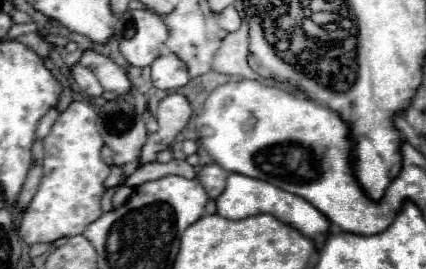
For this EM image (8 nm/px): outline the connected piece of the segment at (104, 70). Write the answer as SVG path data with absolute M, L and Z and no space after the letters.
M96 50L84 52L80 64L86 66L88 70L92 70L100 78L100 84L104 86L104 90L108 90L108 92L112 92L116 96L126 96L132 90L132 82L128 80L124 68L116 66L110 58L98 54Z

